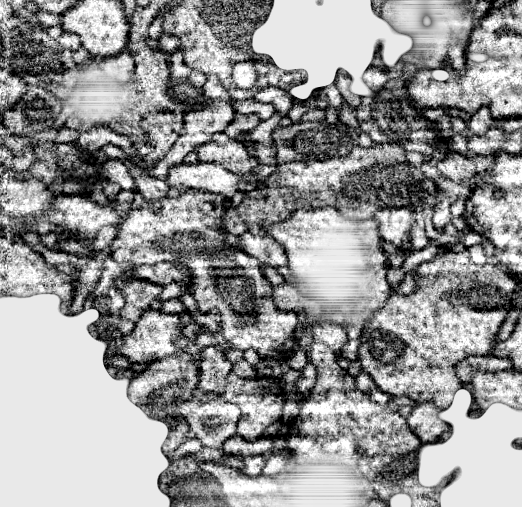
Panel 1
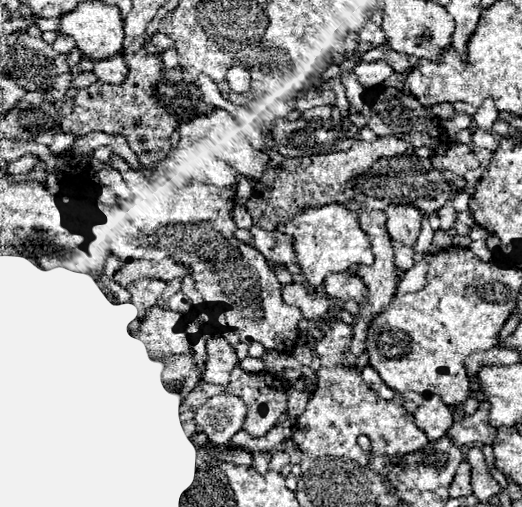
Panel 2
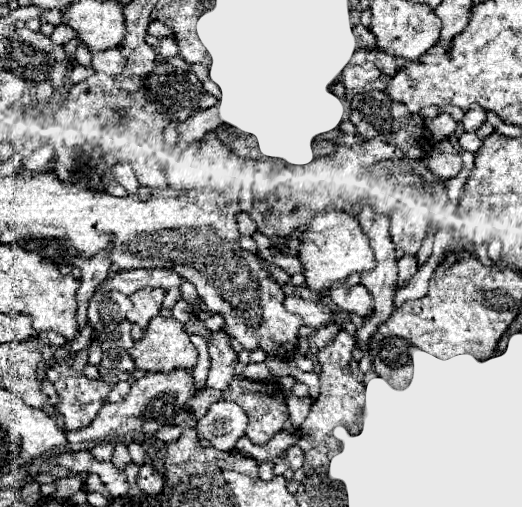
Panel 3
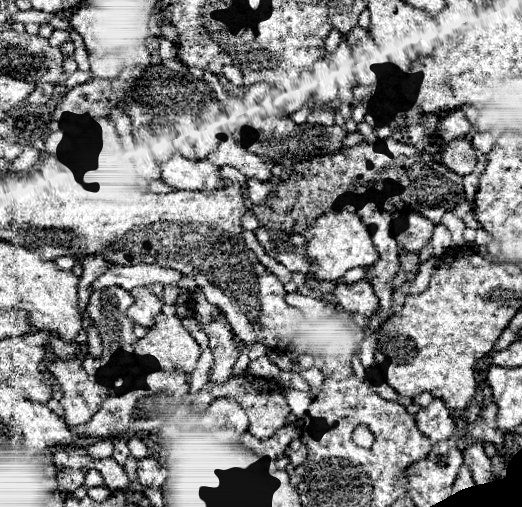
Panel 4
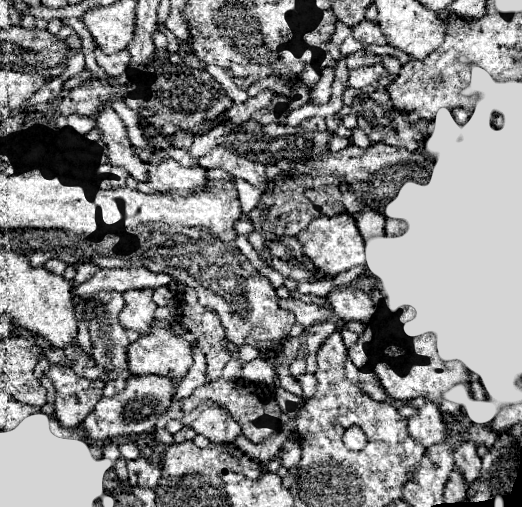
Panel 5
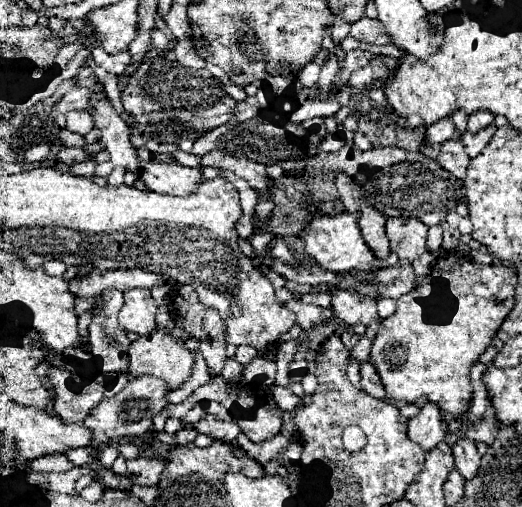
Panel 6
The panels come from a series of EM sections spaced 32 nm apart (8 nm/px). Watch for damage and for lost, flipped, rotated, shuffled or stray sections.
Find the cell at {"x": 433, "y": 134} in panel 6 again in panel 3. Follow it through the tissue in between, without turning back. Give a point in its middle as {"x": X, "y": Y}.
{"x": 439, "y": 129}

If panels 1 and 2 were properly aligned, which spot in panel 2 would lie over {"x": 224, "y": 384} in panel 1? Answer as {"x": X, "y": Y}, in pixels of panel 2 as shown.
{"x": 229, "y": 379}

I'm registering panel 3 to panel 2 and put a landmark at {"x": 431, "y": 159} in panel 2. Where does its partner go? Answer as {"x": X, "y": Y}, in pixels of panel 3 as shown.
{"x": 419, "y": 163}

